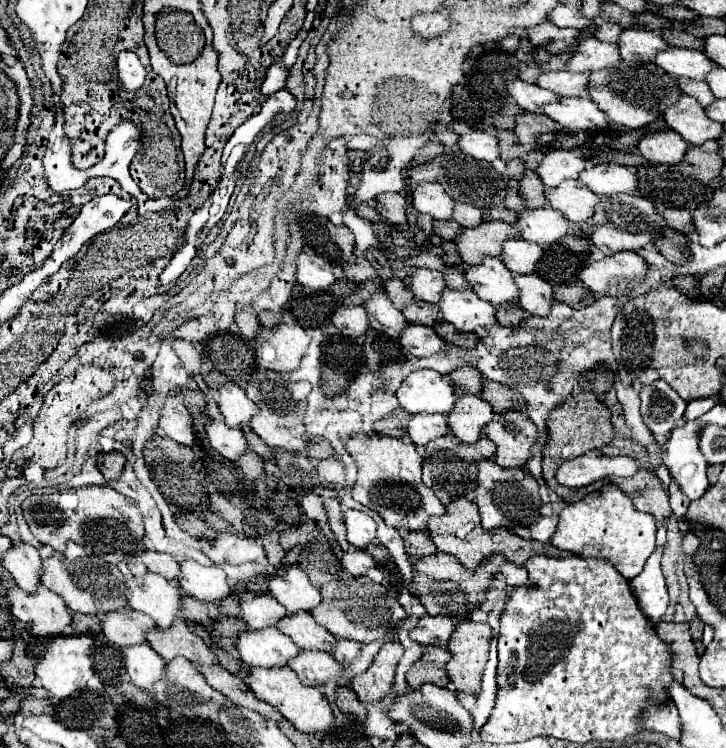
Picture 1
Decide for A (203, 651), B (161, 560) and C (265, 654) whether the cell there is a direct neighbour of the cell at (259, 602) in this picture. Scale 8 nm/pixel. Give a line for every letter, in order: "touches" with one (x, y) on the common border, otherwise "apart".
A: apart
B: apart
C: touches (262, 629)

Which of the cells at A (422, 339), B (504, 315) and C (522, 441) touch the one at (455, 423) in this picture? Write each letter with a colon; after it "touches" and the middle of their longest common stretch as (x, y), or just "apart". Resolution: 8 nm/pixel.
A: apart
B: apart
C: touches (487, 424)

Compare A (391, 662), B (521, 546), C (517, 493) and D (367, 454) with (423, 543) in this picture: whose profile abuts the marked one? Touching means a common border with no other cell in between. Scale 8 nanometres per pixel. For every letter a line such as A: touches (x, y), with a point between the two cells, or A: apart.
A: apart
B: touches (432, 541)
C: apart
D: touches (414, 530)

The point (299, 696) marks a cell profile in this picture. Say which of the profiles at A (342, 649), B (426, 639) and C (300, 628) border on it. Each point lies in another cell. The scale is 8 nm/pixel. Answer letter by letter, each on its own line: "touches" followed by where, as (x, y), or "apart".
A: apart
B: apart
C: apart

